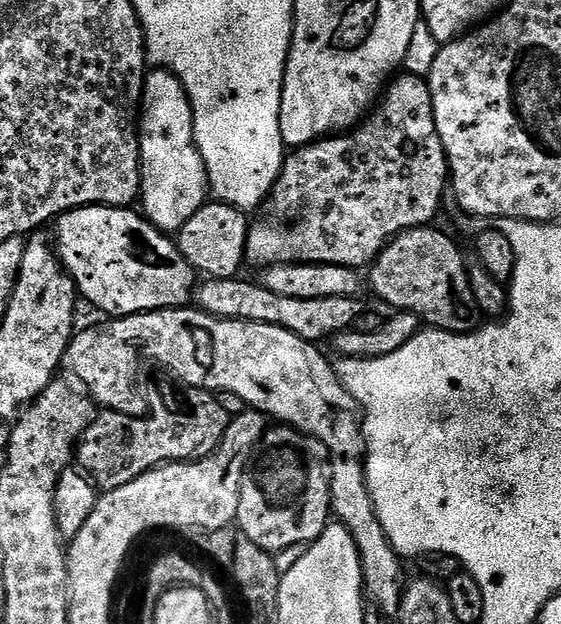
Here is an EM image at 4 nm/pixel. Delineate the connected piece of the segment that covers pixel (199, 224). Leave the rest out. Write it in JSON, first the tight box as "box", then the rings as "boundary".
{"box":[178,201,250,279],"boundary":[[[209,201],[178,231],[178,245],[184,259],[192,265],[197,275],[205,279],[235,278],[241,273],[240,265],[245,265],[246,240],[250,218],[237,206],[227,206],[224,202]]]}

